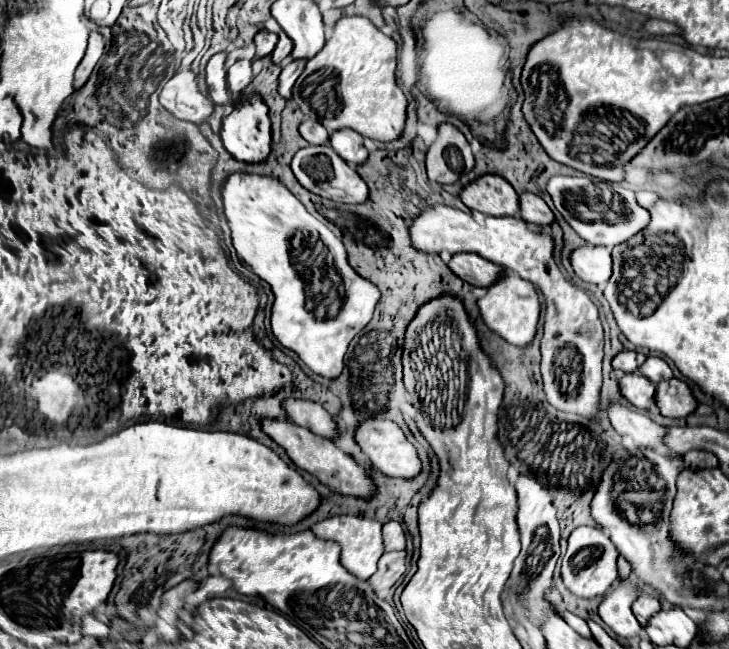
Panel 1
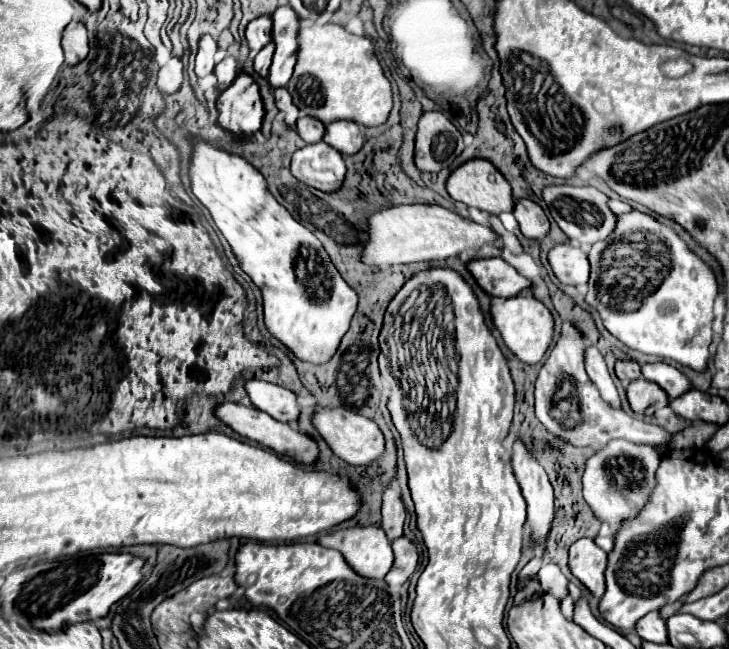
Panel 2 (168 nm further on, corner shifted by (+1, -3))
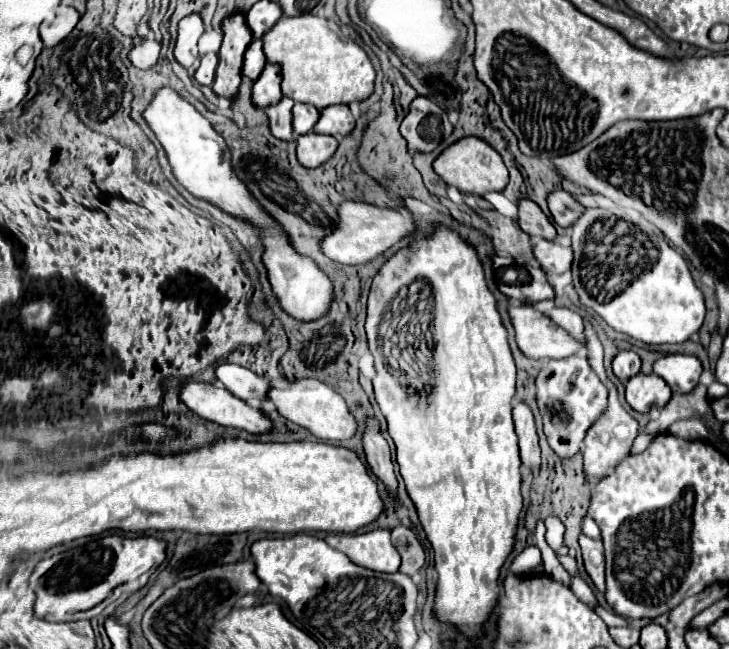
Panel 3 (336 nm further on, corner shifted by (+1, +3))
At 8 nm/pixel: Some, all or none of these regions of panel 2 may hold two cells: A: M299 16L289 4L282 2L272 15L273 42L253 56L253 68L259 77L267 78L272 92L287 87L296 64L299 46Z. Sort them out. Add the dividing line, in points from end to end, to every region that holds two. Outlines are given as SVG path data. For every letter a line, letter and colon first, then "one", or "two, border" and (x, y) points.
A: two, border (273, 41), (274, 50), (271, 55), (267, 77)

